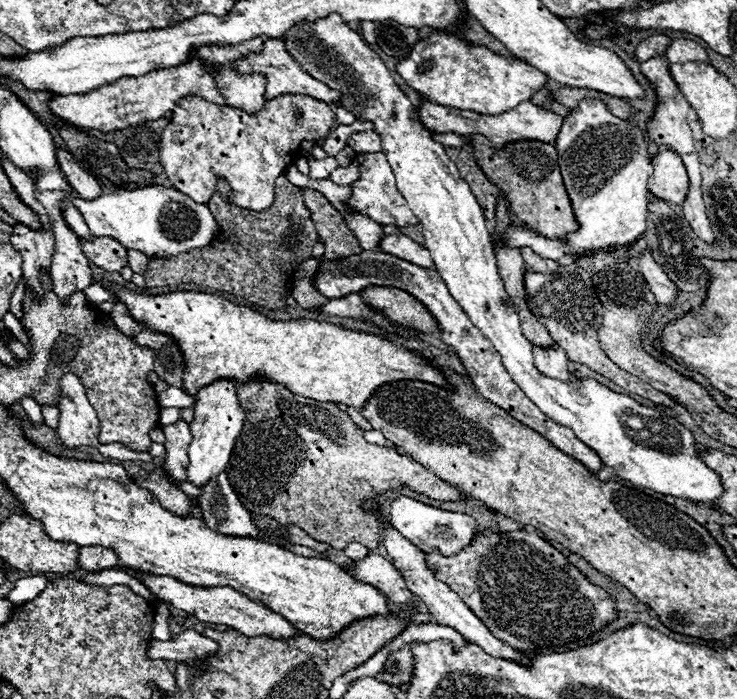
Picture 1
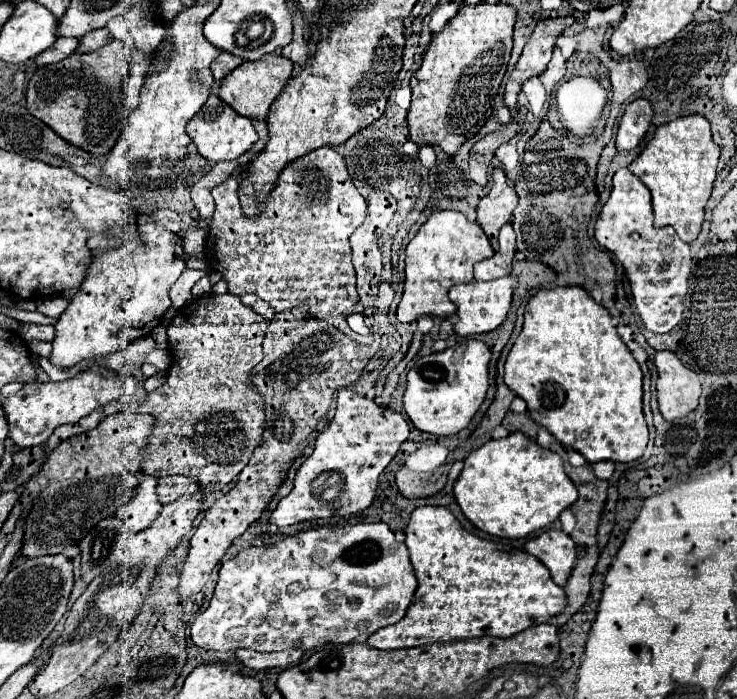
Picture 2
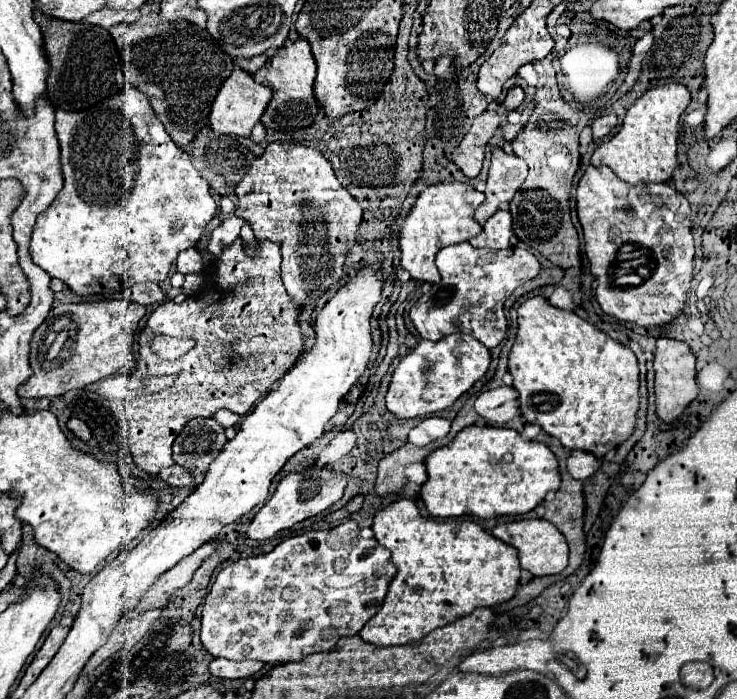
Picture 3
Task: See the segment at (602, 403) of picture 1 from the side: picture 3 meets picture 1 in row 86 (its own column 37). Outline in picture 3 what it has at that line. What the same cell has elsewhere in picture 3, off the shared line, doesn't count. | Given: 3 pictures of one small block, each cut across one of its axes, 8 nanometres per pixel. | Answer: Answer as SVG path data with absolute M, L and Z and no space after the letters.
M108 300L108 302L84 302L84 304L60 304L52 308L48 318L40 324L32 338L30 366L34 370L32 378L20 386L20 398L56 398L66 394L68 390L86 388L114 372L131 373L136 360L134 358L134 338L138 322L146 316L146 306L126 300Z

